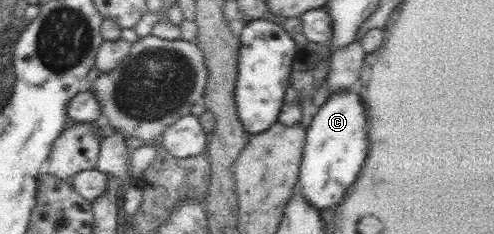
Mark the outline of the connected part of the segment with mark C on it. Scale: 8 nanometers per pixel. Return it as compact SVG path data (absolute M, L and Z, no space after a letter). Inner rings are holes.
M350 89L331 93L320 109L314 110L314 117L306 130L298 182L307 201L319 210L340 206L367 158L367 111L361 97Z

